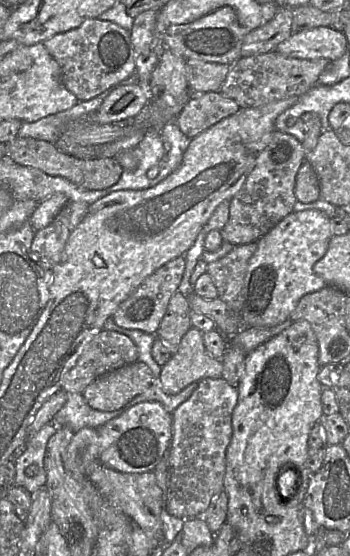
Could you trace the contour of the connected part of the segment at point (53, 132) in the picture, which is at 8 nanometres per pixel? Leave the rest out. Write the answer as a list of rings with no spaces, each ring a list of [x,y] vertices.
[[[136,72],[131,75],[130,77],[126,78],[125,80],[121,81],[119,84],[113,86],[112,88],[109,88],[108,90],[104,91],[100,95],[96,96],[95,98],[88,100],[88,101],[79,101],[76,105],[71,107],[70,109],[67,109],[65,111],[61,111],[59,113],[55,113],[52,115],[49,115],[47,117],[44,117],[38,121],[34,122],[22,122],[21,128],[18,131],[18,136],[22,138],[30,137],[38,140],[47,141],[49,143],[55,144],[55,142],[58,140],[58,138],[61,135],[61,132],[65,129],[65,127],[73,122],[78,120],[84,115],[90,114],[91,112],[96,112],[100,105],[103,103],[105,98],[110,94],[110,92],[117,87],[118,85],[130,85],[130,84],[139,84],[140,81],[137,77]]]

